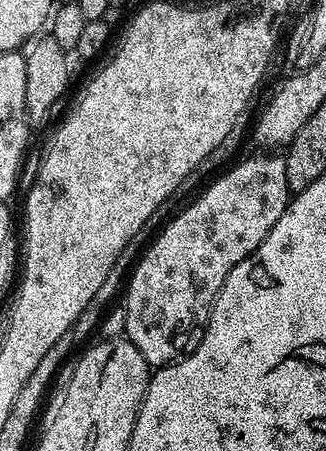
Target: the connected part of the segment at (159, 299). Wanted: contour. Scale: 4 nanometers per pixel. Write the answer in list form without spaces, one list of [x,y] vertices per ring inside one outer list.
[[[278,153],[258,154],[262,155],[254,155],[251,159],[236,164],[231,171],[224,172],[206,192],[203,190],[191,199],[154,236],[129,272],[128,282],[124,287],[127,315],[124,335],[132,345],[136,345],[136,349],[140,349],[140,357],[144,357],[151,368],[164,367],[183,354],[182,346],[189,341],[197,323],[198,326],[205,324],[228,273],[232,273],[232,269],[240,265],[240,261],[258,250],[264,237],[268,237],[272,225],[280,221],[280,213],[284,213],[289,205],[292,192],[286,176],[285,158]]]

